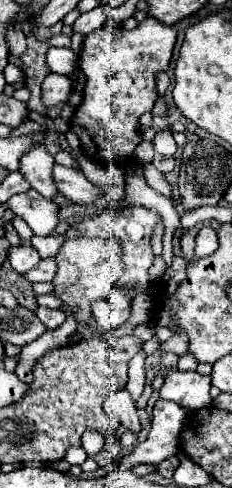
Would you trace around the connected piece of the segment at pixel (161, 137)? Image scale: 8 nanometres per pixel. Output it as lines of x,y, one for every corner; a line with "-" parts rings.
167,125
163,131
159,131
159,133
155,135
153,145
155,145
155,151
161,153
161,155
175,155
175,151
177,151
177,143
173,141
171,125

